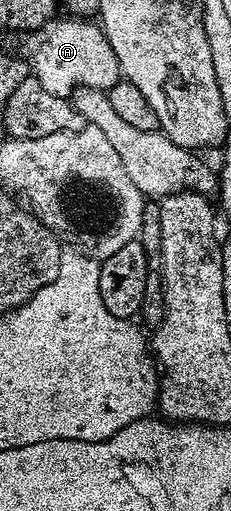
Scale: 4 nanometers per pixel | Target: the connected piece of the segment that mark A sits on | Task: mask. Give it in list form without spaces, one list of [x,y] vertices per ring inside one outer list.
[[[53,18],[44,25],[44,37],[32,48],[30,72],[35,83],[40,84],[46,92],[62,97],[81,88],[93,88],[99,92],[107,92],[109,88],[113,88],[122,79],[120,63],[103,27],[88,18],[60,19]]]

